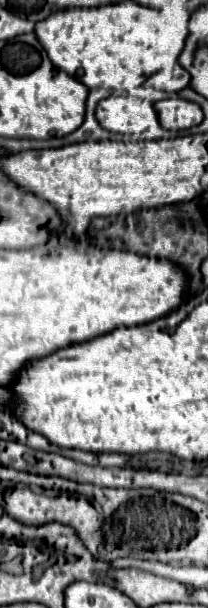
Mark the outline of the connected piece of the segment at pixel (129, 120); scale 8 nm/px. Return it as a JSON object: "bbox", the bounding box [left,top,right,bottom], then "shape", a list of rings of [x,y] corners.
{"bbox":[96,96,158,134],"shape":[[[108,96],[96,106],[96,120],[104,130],[118,134],[140,134],[158,124],[152,102],[132,96]]]}

